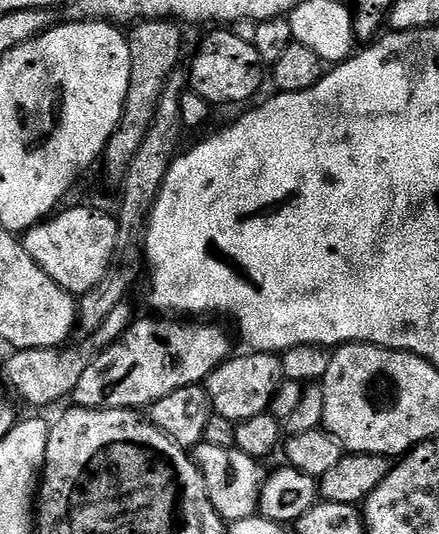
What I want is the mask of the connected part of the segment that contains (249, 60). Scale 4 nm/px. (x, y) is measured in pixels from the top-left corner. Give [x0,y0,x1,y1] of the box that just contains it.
[186,30,266,106]

